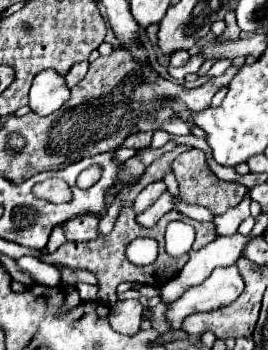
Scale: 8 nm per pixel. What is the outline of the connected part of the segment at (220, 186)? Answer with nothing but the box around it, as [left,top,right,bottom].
[172,148,248,214]

